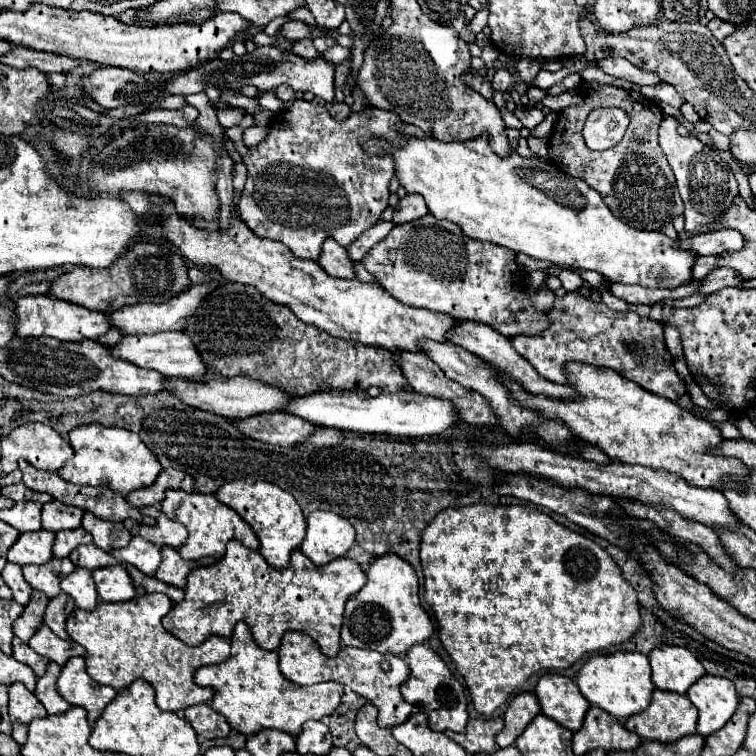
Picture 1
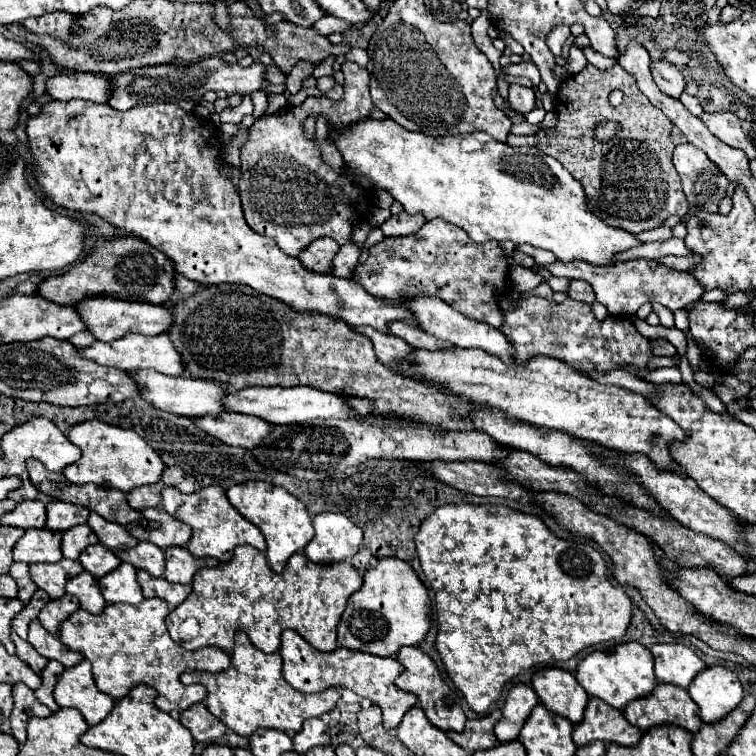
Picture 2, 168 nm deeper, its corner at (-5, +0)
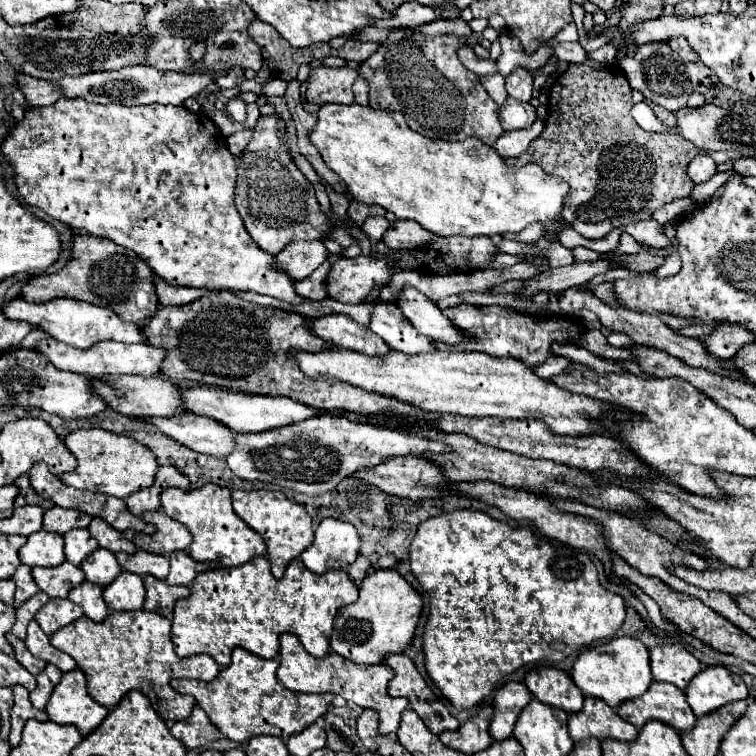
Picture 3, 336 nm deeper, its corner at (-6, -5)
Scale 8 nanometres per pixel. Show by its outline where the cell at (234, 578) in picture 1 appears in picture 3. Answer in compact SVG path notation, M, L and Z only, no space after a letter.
M254 557L252 561L238 567L220 567L204 571L194 579L190 597L178 599L172 613L172 643L180 657L192 657L198 653L210 655L218 665L228 667L234 647L242 647L258 657L274 659L278 653L278 637L282 633L294 633L304 649L314 657L324 657L330 649L332 623L344 605L358 599L358 587L352 583L344 571L326 571L316 575L308 571L300 559L294 559L282 579L274 579L270 573L270 563L266 557Z

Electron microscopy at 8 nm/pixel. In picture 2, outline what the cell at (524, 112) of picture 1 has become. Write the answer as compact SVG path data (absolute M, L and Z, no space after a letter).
M511 84L509 86L509 98L507 100L509 100L509 106L515 112L523 114L523 116L527 116L535 108L535 94L533 94L533 90L525 88L521 84Z

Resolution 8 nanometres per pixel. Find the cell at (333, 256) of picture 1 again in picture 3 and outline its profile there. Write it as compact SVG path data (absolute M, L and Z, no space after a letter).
M296 241L288 243L288 247L280 251L280 255L274 255L272 267L286 273L294 281L300 281L306 279L316 267L320 267L320 263L324 263L326 257L328 251L322 241L312 241L312 243Z

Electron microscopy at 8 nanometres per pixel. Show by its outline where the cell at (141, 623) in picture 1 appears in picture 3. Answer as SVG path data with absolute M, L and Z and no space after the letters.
M130 611L130 613L110 613L110 617L102 623L94 623L86 617L58 629L50 643L70 655L78 669L86 675L86 685L90 697L104 707L116 707L128 691L136 689L144 693L152 707L164 721L180 721L190 715L194 709L194 699L188 695L180 695L170 687L170 679L200 679L212 681L220 667L208 655L196 655L188 659L180 659L174 653L170 641L170 621L154 611Z

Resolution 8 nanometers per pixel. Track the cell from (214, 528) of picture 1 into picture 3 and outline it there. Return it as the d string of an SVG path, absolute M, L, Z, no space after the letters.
M206 483L204 487L192 491L166 489L160 495L160 499L162 499L164 513L190 529L194 537L190 545L190 555L196 561L218 561L224 567L232 567L232 565L244 565L252 557L266 555L264 539L234 513L230 501L230 489L214 483Z

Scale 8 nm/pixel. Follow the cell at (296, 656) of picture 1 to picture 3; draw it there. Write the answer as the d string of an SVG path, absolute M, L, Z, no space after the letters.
M292 633L280 635L280 667L276 673L278 681L290 691L342 695L346 701L352 701L360 707L378 711L380 735L394 733L400 727L402 711L408 707L408 699L392 699L388 695L386 689L388 689L388 681L392 679L392 675L394 675L394 671L384 663L380 663L380 665L356 665L352 661L348 663L348 659L342 659L336 653L328 653L322 659L312 657L304 651L304 647L296 635L292 635Z

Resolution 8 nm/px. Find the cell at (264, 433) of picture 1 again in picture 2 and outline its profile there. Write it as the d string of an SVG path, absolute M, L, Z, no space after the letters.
M223 412L219 416L203 416L195 418L197 426L205 430L207 434L213 434L215 438L223 440L229 446L241 446L241 448L257 448L267 434L275 430L275 424L263 422L263 418L255 416L243 416L235 412Z

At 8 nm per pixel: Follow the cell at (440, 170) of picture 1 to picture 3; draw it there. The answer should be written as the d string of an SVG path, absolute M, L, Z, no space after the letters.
M326 103L320 107L316 127L310 131L308 139L320 151L324 163L348 185L352 199L368 205L380 205L386 211L394 213L398 219L414 219L436 235L490 237L502 233L520 233L526 229L526 225L538 221L546 225L546 237L556 239L556 229L566 227L566 223L556 223L552 217L562 211L562 201L568 195L568 185L562 183L562 179L544 173L542 167L534 163L528 163L520 169L508 167L492 147L480 143L476 137L454 143L428 139L412 131L400 113L362 107L356 103Z

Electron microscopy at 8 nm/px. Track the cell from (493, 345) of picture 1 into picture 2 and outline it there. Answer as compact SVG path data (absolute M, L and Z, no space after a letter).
M417 298L415 302L411 302L409 306L411 312L415 312L421 330L425 330L427 334L439 338L439 340L447 340L459 348L483 348L489 354L499 356L503 362L511 362L515 364L515 356L511 354L511 342L507 342L507 338L503 338L503 332L487 326L487 322L475 322L473 318L467 318L463 314L459 314L457 310L453 310L451 306L447 306L441 298Z

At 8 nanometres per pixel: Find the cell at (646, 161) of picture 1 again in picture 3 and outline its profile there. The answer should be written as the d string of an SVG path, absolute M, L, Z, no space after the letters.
M588 59L588 63L570 63L568 69L556 77L550 89L548 117L544 121L542 133L520 157L508 157L510 167L536 163L544 167L548 175L556 175L568 183L570 193L568 199L564 199L564 211L560 213L560 219L564 219L564 223L588 239L600 239L616 227L624 227L640 219L650 219L652 211L664 203L690 197L694 187L686 175L686 167L700 151L676 133L658 135L640 129L630 115L630 107L632 89L628 87L628 81L624 79L624 73L618 65L604 65L592 59Z

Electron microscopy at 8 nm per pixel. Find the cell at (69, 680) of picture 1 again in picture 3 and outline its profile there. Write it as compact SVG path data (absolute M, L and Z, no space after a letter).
M72 669L64 673L60 683L54 687L46 713L50 721L56 721L58 725L74 725L80 735L86 737L104 721L108 709L88 695L84 673L80 669Z

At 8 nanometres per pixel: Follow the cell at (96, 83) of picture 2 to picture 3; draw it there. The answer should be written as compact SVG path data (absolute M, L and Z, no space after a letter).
M18 73L16 75L16 83L20 87L20 91L24 93L26 97L26 107L32 105L32 107L42 107L42 105L52 105L56 103L62 95L62 91L52 85L50 81L42 81L42 79L34 79L30 75L24 75L24 73Z

